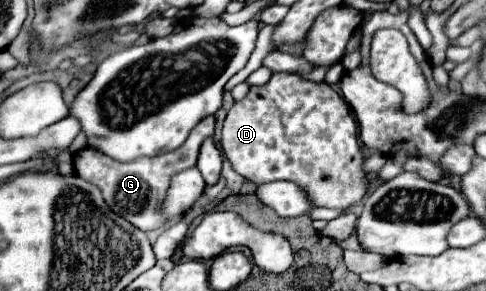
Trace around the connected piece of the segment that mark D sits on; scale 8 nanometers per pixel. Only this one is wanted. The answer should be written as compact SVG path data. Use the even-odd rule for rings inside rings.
M274 73L266 85L250 87L248 95L228 111L220 147L238 175L256 185L292 181L306 191L306 197L314 207L344 211L358 203L368 191L368 173L364 171L364 153L358 141L356 119L350 105L326 83L308 81L292 73Z

